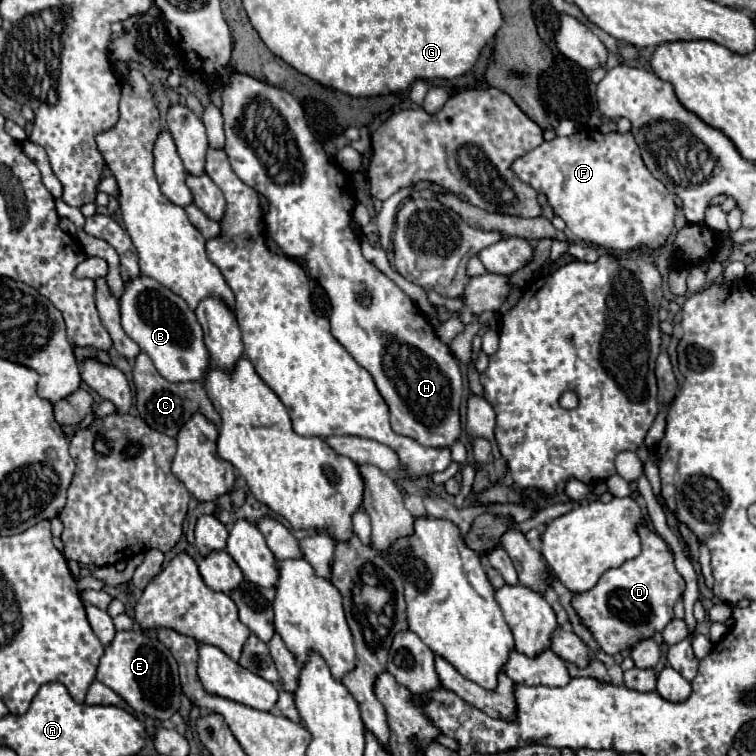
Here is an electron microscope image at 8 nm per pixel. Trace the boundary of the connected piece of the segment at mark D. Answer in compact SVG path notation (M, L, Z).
M648 525L636 527L636 533L640 535L640 541L642 541L640 555L634 557L632 561L626 561L624 565L620 565L616 569L604 571L602 577L598 579L598 583L590 591L580 593L580 595L576 593L572 597L572 607L578 613L582 625L592 633L596 643L608 655L616 655L624 649L634 647L644 637L654 637L656 633L660 633L666 627L666 623L670 623L674 619L674 605L682 597L684 587L686 587L682 575L674 567L674 557L672 557L670 547L666 545L666 541L660 535L656 535L654 531L650 531Z

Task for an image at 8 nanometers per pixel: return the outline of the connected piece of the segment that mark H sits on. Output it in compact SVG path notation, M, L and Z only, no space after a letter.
M234 73L232 85L222 93L222 115L226 129L224 151L234 173L268 199L268 213L264 217L268 235L286 257L306 265L306 273L316 279L330 297L332 335L374 377L380 395L390 407L392 429L398 435L416 439L424 447L450 449L462 433L458 411L462 399L460 367L448 345L438 341L432 325L422 313L418 313L412 299L392 279L362 257L360 243L350 227L354 195L348 187L348 177L334 163L330 163L322 145L314 139L306 125L302 105L284 89L262 83L250 75Z

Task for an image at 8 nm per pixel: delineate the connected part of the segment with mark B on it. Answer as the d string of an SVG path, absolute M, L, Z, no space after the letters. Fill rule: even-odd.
M142 275L130 281L128 285L124 285L120 311L122 311L124 331L152 359L154 367L166 381L172 381L172 383L200 381L202 383L206 379L206 373L210 367L210 355L204 345L204 331L194 311L188 307L188 303L180 295L162 287L158 281Z

